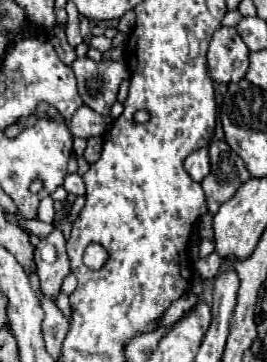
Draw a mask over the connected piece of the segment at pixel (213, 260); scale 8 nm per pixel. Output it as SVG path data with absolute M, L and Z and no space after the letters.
M211 252L209 256L205 256L205 258L201 258L201 260L195 262L195 270L197 270L197 272L201 274L201 278L205 278L205 280L215 278L219 266L221 266L221 256L219 256L217 252Z

